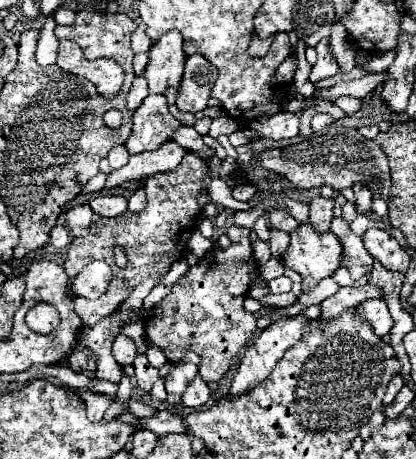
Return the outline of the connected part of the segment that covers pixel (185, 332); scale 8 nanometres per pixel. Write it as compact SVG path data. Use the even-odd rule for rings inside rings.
M229 227L227 237L231 239L227 249L213 249L197 265L189 267L187 275L173 285L173 291L145 317L147 339L163 349L171 363L179 363L187 353L201 357L199 375L205 383L221 381L231 367L237 369L249 342L259 333L255 315L245 313L243 307L249 285L259 275L249 229Z

